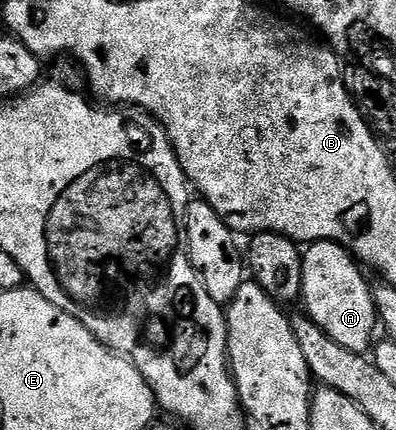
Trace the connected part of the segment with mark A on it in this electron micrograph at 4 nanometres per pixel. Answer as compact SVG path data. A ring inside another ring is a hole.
M311 242L305 247L302 255L302 296L301 301L306 302L305 313L313 322L336 344L348 348L348 352L366 354L375 345L374 333L379 333L378 309L374 303L374 291L371 283L366 283L363 267L359 265L353 254L335 242Z

